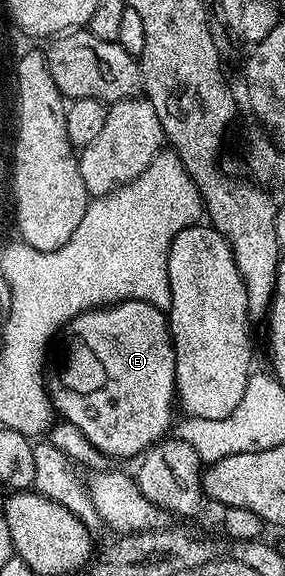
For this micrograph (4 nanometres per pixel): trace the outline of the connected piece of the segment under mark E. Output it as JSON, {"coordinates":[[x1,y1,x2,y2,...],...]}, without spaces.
{"coordinates":[[119,301,115,305,88,309,71,318,65,324,64,337,61,358,47,377,49,400,54,410,60,416,62,413,99,452,109,457,140,458,175,425,176,355,168,316,146,301]]}

